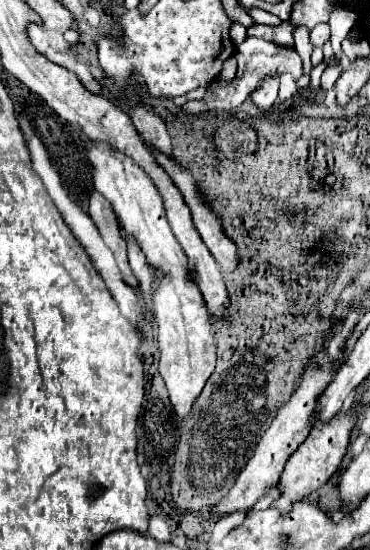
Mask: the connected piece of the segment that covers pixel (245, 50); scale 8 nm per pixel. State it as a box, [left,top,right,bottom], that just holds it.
[183,37,303,113]

